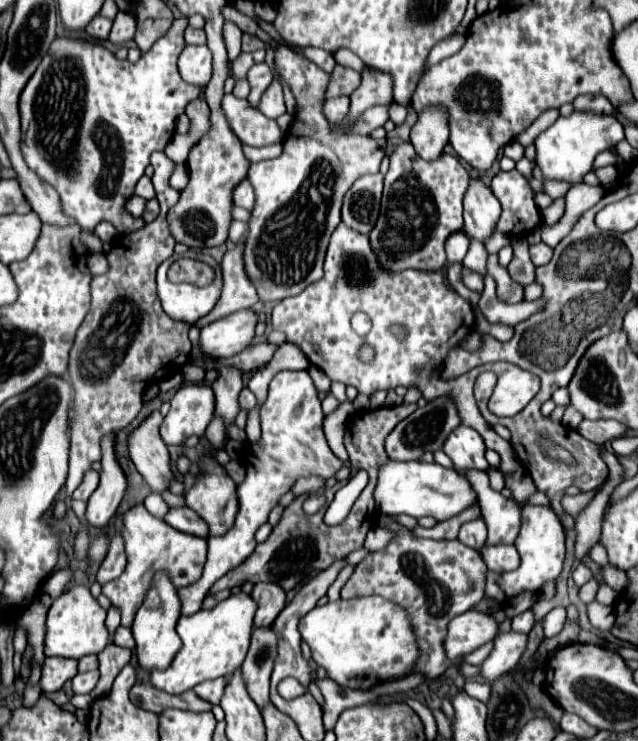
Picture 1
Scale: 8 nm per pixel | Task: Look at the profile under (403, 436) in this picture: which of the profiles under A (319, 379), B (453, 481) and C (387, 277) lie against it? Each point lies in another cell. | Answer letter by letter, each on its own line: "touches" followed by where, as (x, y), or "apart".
A: apart
B: touches (403, 461)
C: touches (454, 401)

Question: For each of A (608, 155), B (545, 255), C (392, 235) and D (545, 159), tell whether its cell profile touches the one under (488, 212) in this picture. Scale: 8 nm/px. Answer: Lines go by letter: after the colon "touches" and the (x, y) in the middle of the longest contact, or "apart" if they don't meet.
A: apart
B: apart
C: touches (463, 205)
D: apart

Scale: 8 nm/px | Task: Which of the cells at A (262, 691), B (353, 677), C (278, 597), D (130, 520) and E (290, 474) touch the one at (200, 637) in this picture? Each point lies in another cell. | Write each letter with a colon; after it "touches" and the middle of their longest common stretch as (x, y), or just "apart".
A: touches (248, 647)
B: apart
C: touches (256, 609)
D: apart
E: touches (191, 613)

